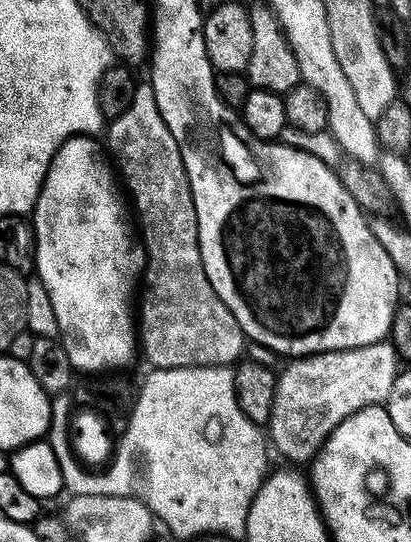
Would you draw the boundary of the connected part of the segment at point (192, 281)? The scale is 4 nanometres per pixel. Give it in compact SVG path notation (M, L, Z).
M144 82L134 86L125 112L108 124L109 147L107 143L108 154L127 195L129 190L128 198L139 224L139 238L145 248L145 273L139 291L139 351L142 356L145 354L146 361L150 363L148 366L153 369L228 367L242 358L241 350L247 346L247 340L231 309L219 301L219 293L215 293L215 289L211 289L211 281L207 281L187 169L175 137L171 137L171 129L167 129L167 121L163 121L163 113L159 113L159 105L155 105L153 84Z

